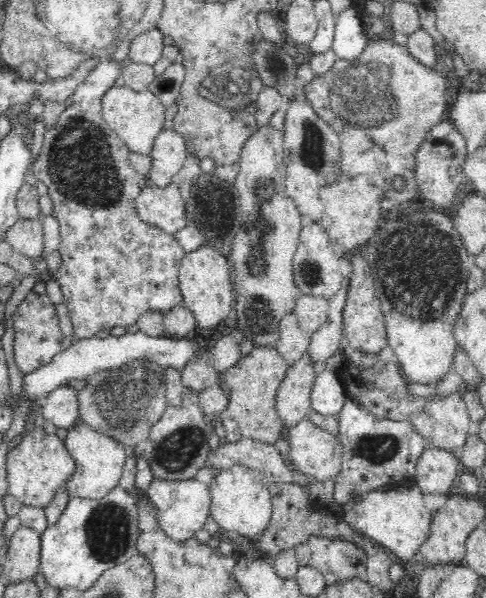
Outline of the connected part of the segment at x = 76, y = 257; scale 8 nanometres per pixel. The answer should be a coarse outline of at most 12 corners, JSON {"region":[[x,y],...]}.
{"region":[[102,59],[45,131],[74,338],[183,302],[175,234],[103,119]]}

